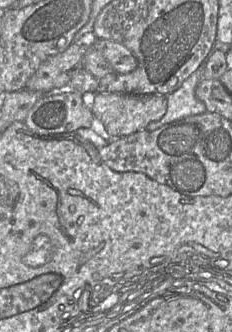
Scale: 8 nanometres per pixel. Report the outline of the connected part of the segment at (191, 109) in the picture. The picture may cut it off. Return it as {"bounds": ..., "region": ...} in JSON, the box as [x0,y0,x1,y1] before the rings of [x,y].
{"bounds":[145,61,207,131],"region":[[[206,61],[184,81],[180,88],[166,96],[166,113],[160,120],[149,123],[145,130],[154,131],[166,124],[207,112],[205,105],[195,95],[197,85],[204,79],[205,64]]]}

